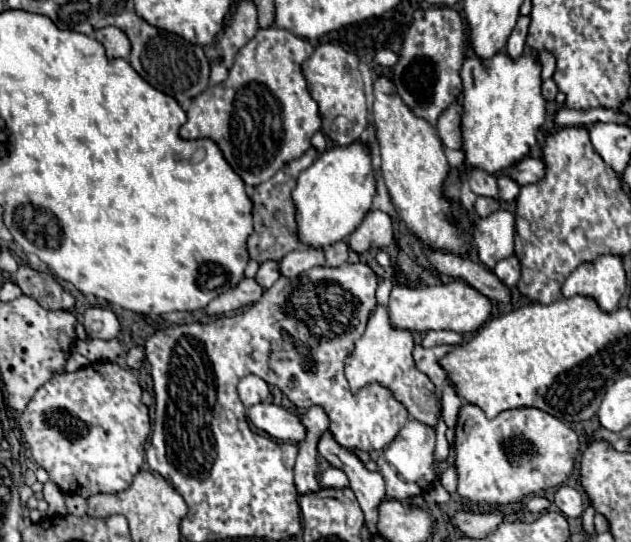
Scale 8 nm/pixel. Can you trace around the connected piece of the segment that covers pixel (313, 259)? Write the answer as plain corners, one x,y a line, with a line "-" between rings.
297,249
293,253
287,253
283,259
281,259
281,275
285,277
297,277
301,275
303,271
309,271
311,267
317,267
317,265
323,265
325,263
325,257
323,257
323,251
319,249

